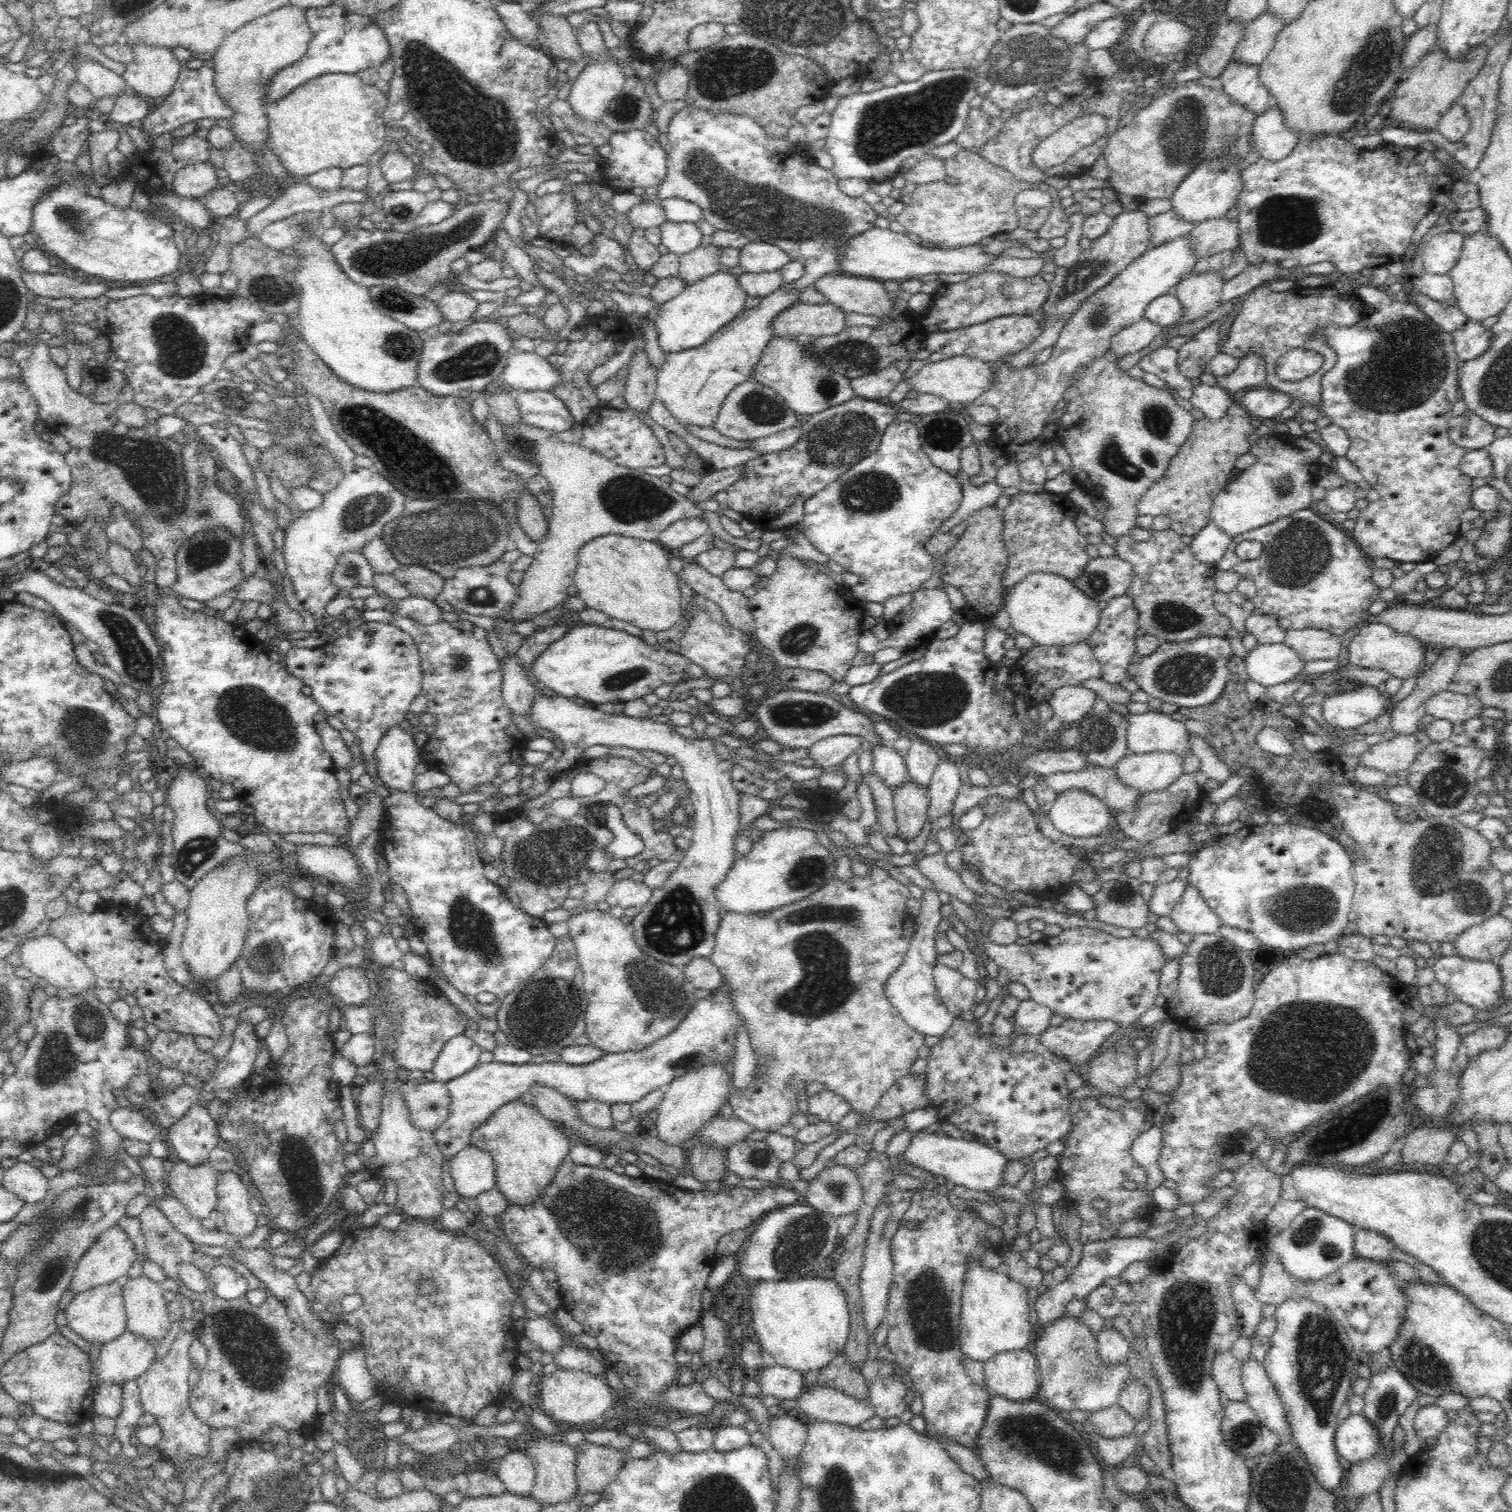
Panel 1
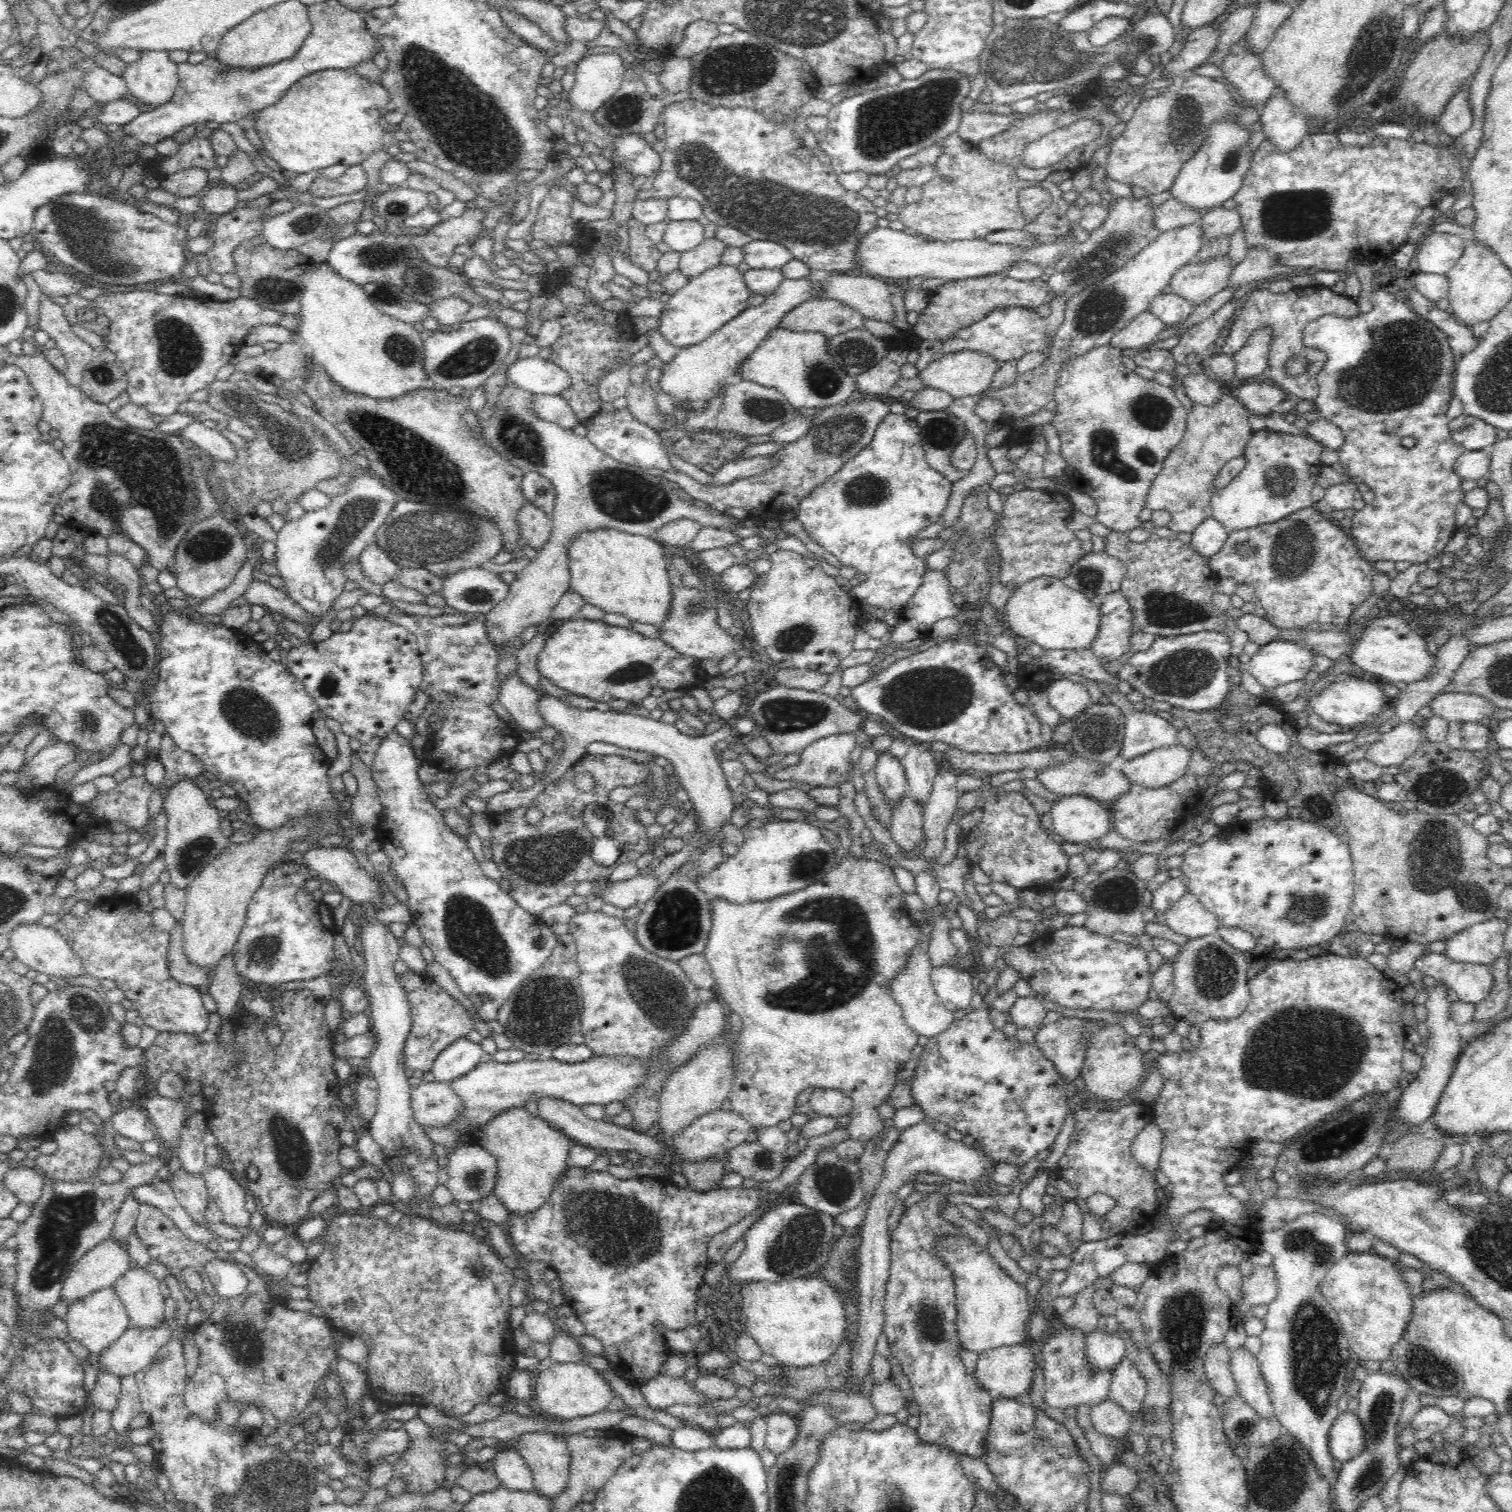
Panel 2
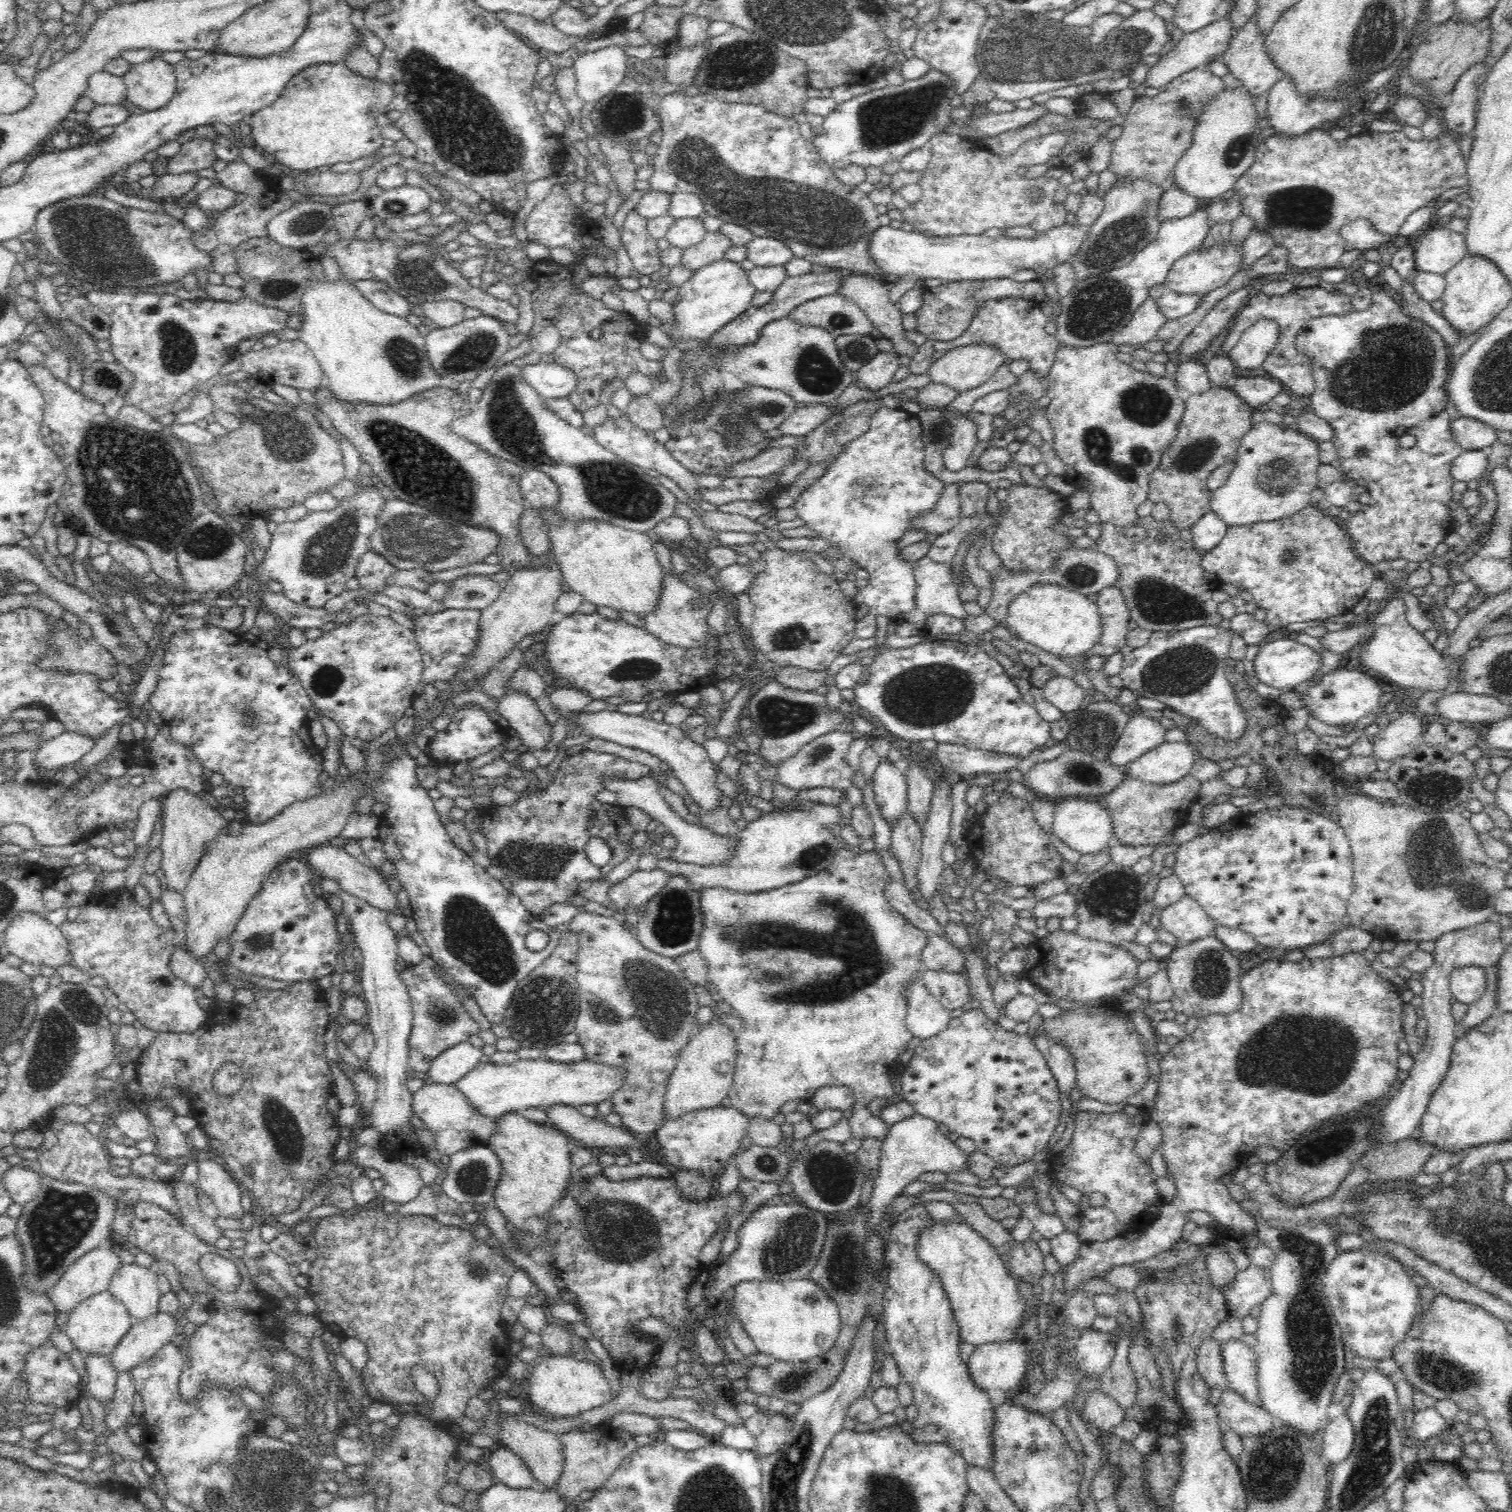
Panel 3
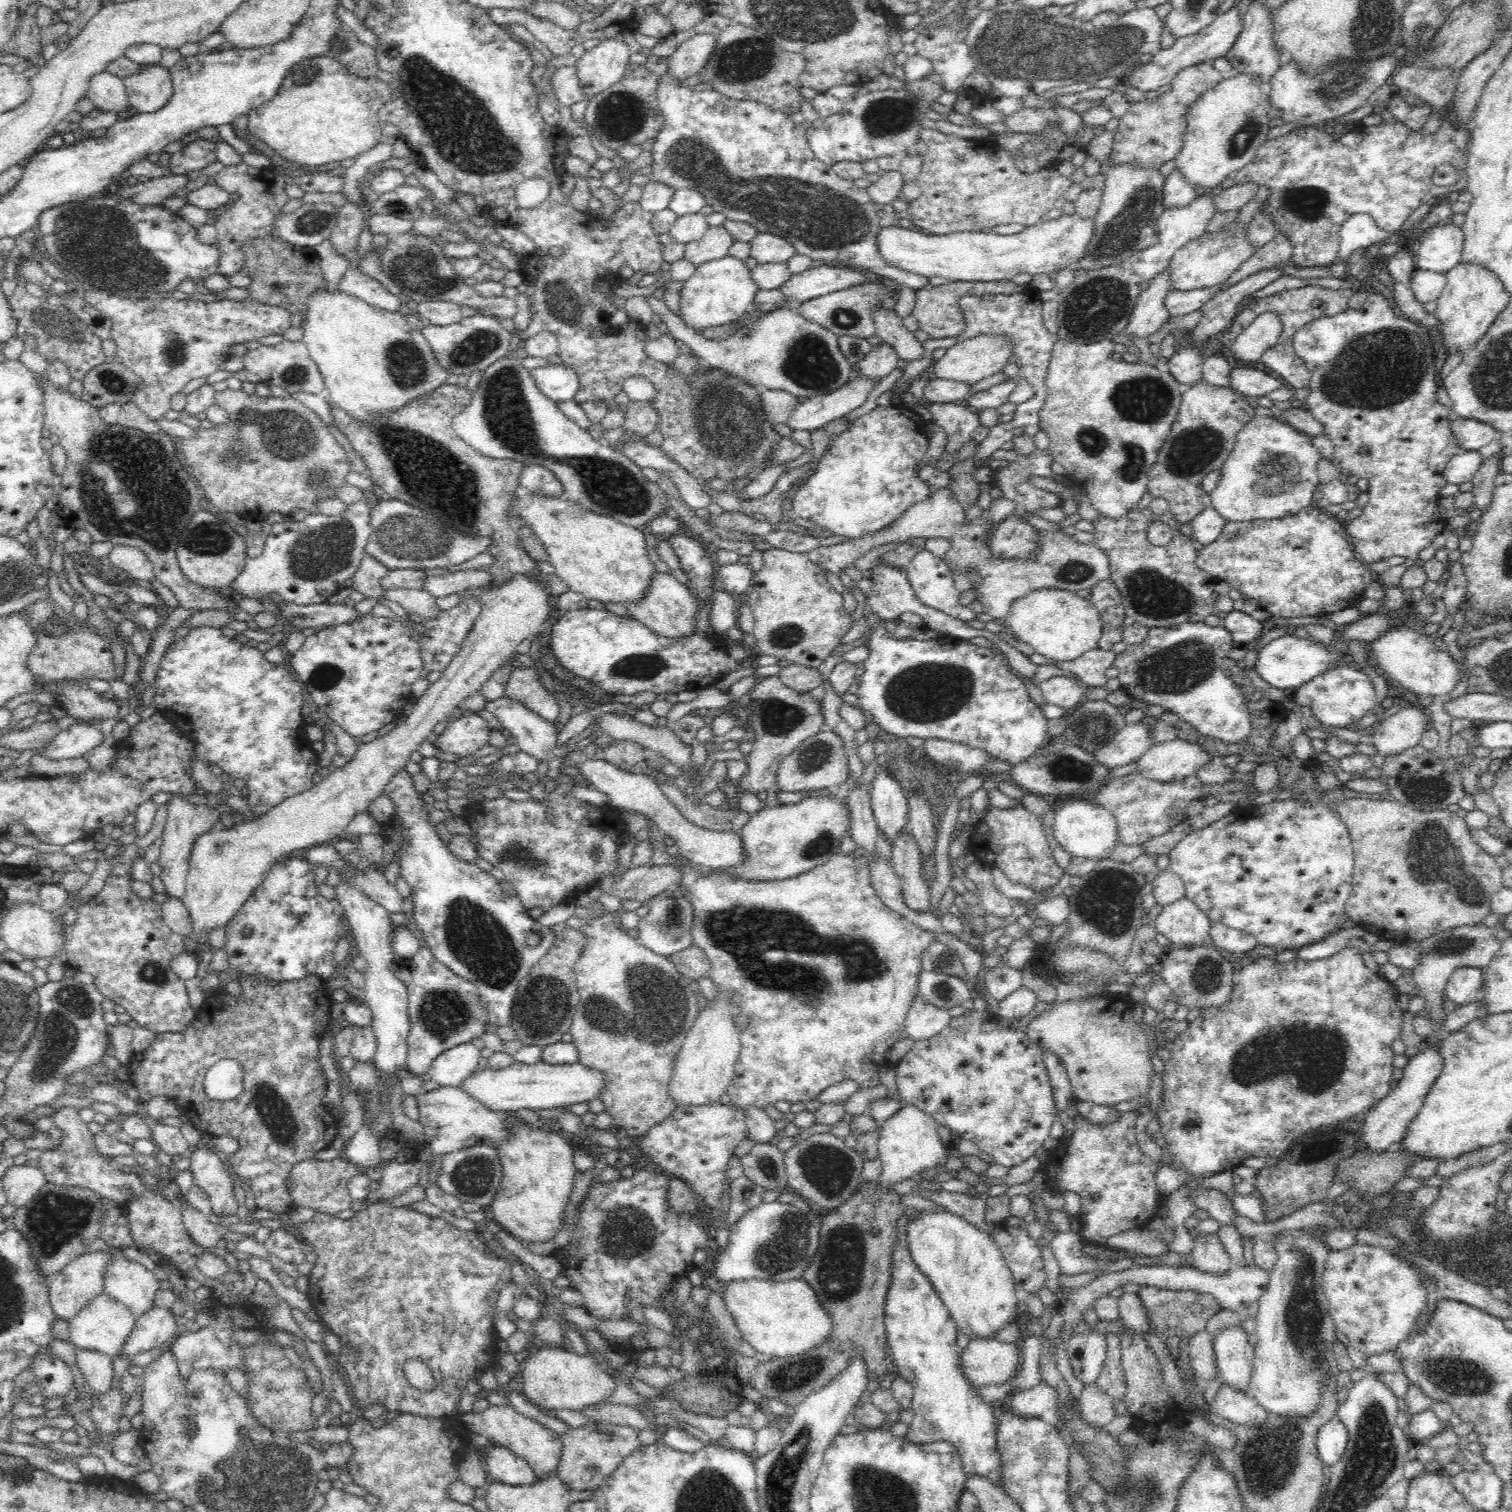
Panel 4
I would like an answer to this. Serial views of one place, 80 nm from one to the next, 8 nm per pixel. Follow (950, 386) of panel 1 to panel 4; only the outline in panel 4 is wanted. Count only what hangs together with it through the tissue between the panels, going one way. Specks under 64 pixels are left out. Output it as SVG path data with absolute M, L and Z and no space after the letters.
M980 335L962 342L957 342L949 348L943 357L933 362L930 371L936 375L936 379L958 381L960 383L978 384L980 380L1000 372L1011 361L1010 348L1012 343L1006 337L996 335Z

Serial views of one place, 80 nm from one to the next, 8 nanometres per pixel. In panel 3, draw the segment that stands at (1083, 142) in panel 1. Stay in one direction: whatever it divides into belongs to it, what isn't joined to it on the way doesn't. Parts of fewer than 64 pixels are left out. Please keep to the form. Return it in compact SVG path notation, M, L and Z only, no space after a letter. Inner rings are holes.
M1072 131L1052 132L1041 138L1036 138L1026 142L1024 146L1014 152L1014 156L998 157L992 155L988 149L981 146L977 140L967 140L956 134L944 133L936 136L929 142L932 149L932 158L923 172L921 186L922 196L918 202L910 204L901 210L903 224L906 228L918 231L927 237L947 236L976 236L982 235L990 228L1000 228L1006 230L1010 227L1031 227L1036 232L1045 233L1054 227L1065 225L1066 223L1066 199L1067 189L1059 180L1046 178L1027 179L1019 175L1020 167L1038 166L1050 162L1056 158L1063 148L1068 146L1076 138L1076 133ZM1034 188L1042 188L1045 192L1043 199L1039 203L1028 201L1028 192Z

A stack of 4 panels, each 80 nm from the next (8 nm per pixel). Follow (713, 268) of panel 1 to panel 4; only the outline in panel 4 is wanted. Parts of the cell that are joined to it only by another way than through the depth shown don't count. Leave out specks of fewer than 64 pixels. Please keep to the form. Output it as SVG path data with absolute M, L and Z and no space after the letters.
M723 225L708 227L700 240L685 244L683 258L697 269L702 263L727 257L733 242Z

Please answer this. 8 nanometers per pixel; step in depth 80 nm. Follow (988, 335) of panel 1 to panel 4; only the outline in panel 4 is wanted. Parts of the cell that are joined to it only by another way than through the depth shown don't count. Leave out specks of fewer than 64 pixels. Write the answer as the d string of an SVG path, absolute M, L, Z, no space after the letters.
M1030 290L1030 292L1014 293L1011 295L982 295L982 296L967 296L962 299L960 305L966 309L967 327L955 337L941 338L941 339L927 339L922 343L922 356L918 360L910 361L903 369L904 376L897 381L899 386L909 379L916 379L921 377L924 372L926 373L933 366L934 359L932 354L938 348L952 348L957 342L968 340L980 335L996 335L1006 337L1012 348L1010 348L1011 360L1016 361L1019 365L1020 374L1031 382L1032 388L1035 390L1033 398L1027 402L1013 406L1011 409L1014 412L1014 418L1010 423L1002 423L993 426L990 429L989 435L978 444L979 447L975 452L974 462L975 467L981 469L982 458L988 458L992 452L1000 450L1006 442L1010 442L1014 435L1012 431L1014 428L1017 430L1024 429L1026 426L1040 426L1041 416L1040 409L1045 403L1046 398L1046 380L1047 370L1051 359L1054 344L1057 343L1059 336L1051 334L1043 325L1042 319L1042 301L1040 300L1039 291Z

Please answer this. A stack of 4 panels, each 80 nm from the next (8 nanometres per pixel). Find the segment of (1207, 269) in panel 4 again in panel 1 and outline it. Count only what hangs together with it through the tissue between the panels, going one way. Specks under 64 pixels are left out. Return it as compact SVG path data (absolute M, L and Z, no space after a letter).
M1208 272L1202 276L1190 273L1190 276L1178 283L1175 286L1175 294L1182 307L1182 316L1170 326L1170 329L1206 318L1208 314L1214 312L1221 303L1222 282L1221 273Z

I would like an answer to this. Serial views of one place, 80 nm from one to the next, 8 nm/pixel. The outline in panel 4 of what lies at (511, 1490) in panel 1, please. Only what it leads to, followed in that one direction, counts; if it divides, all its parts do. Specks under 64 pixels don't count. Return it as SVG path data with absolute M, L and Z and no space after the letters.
M493 1445L487 1449L485 1464L490 1484L501 1483L521 1487L537 1481L533 1469L505 1447Z

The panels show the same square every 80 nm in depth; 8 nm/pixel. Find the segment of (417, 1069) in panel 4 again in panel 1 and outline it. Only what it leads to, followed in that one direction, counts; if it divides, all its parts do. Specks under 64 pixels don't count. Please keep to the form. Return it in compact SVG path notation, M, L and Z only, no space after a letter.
M386 968L380 974L386 993L386 1004L379 1002L377 993L373 996L375 1011L374 1035L384 1042L384 1055L398 1068L428 1072L446 1042L465 1032L466 1024L459 1016L459 1010L449 1002L429 981L417 981L403 969Z

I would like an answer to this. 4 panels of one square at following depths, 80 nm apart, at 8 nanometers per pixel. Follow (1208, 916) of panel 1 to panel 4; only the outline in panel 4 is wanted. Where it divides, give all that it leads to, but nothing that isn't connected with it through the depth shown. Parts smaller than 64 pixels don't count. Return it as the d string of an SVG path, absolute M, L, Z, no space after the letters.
M1181 898L1163 907L1157 917L1157 932L1170 938L1172 946L1190 946L1206 941L1211 920L1189 898Z

